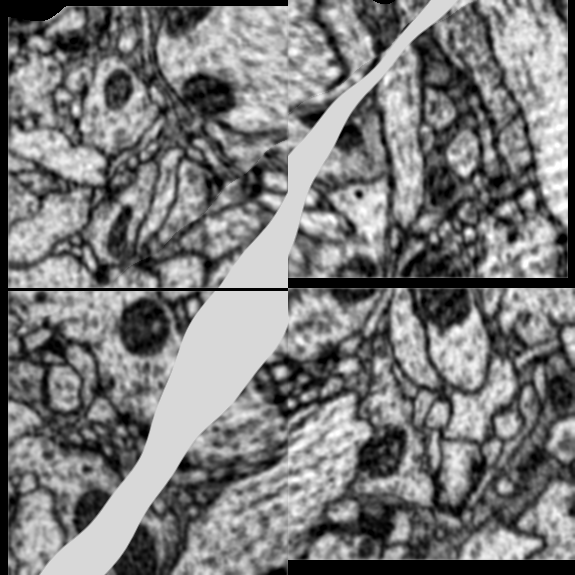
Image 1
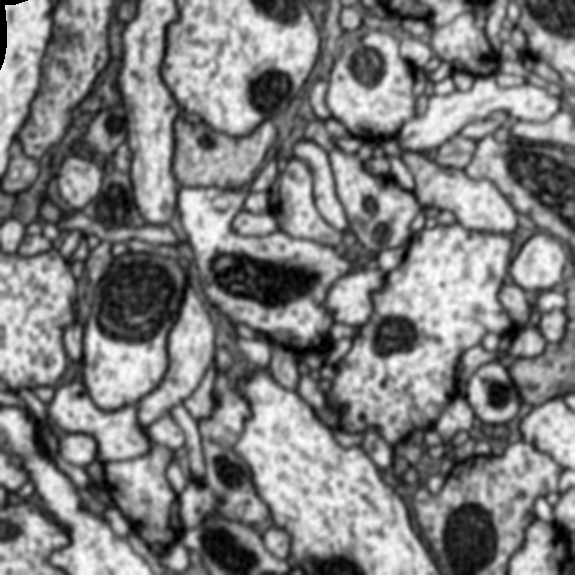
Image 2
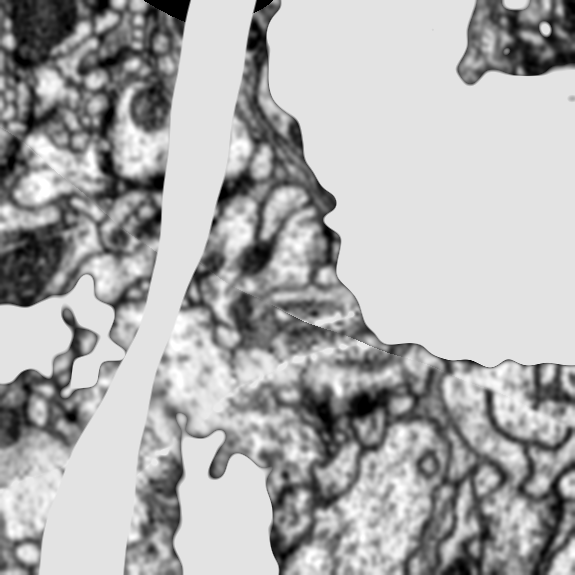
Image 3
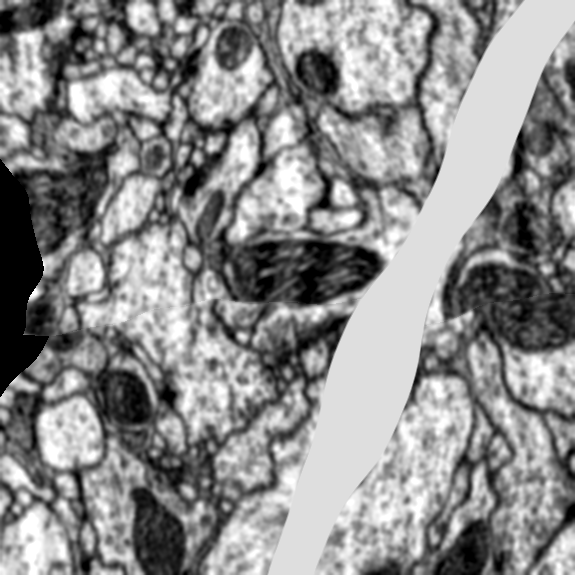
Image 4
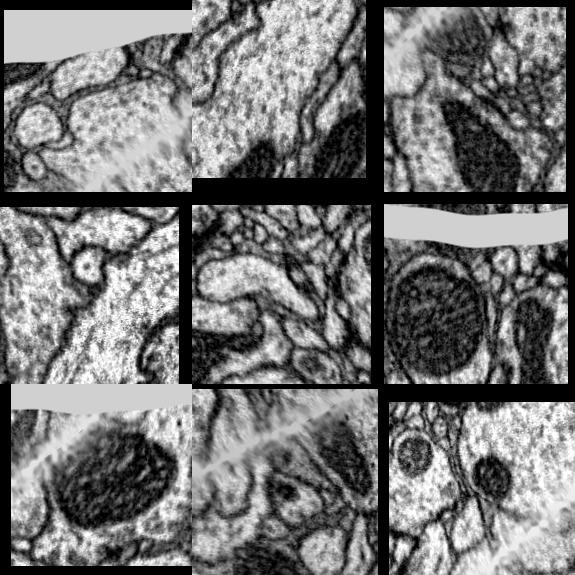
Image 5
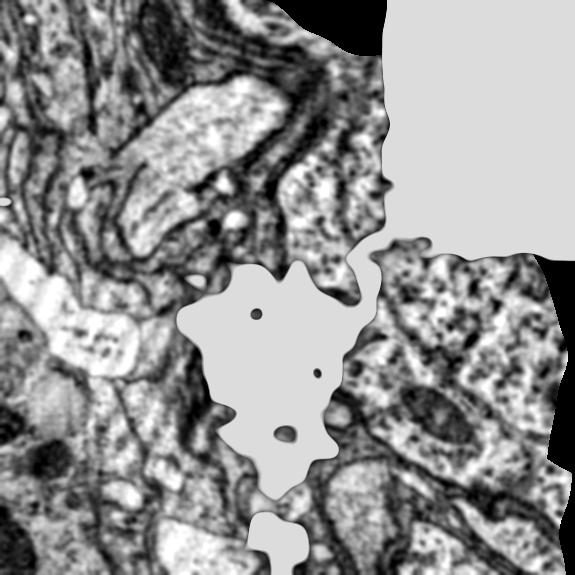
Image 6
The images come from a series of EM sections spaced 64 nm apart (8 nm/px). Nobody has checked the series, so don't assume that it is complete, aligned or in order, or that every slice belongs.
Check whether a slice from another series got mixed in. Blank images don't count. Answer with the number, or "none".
6

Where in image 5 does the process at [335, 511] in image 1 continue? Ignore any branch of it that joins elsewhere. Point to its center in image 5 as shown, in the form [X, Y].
[290, 173]

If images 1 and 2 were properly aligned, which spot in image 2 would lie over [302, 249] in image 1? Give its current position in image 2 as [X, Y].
[268, 247]

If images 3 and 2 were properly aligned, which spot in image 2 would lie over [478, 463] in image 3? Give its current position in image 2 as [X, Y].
[183, 416]

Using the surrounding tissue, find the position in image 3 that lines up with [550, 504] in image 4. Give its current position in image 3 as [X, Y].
[534, 529]

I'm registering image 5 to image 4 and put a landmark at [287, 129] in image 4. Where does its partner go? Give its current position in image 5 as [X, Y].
[466, 537]

